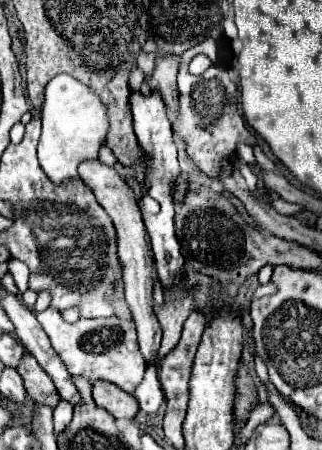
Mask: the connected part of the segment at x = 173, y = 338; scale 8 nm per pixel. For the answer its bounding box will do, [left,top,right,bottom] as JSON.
[156,298,194,360]

